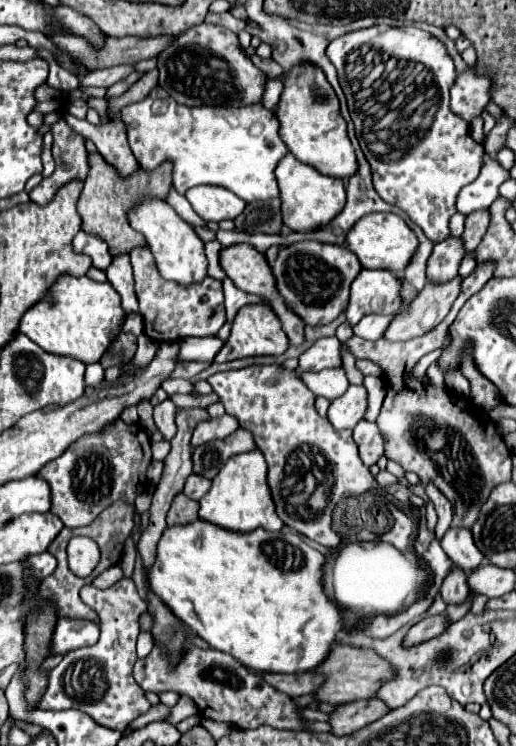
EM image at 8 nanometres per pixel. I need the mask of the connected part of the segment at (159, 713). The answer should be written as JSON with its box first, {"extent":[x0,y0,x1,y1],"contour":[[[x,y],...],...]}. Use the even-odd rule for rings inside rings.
{"extent":[129,704,170,730],"contour":[[[164,704],[151,706],[148,712],[142,714],[141,716],[133,720],[129,724],[129,727],[132,728],[133,730],[143,728],[147,724],[153,721],[164,720],[169,715],[169,712],[170,712],[170,708],[165,706]]]}

